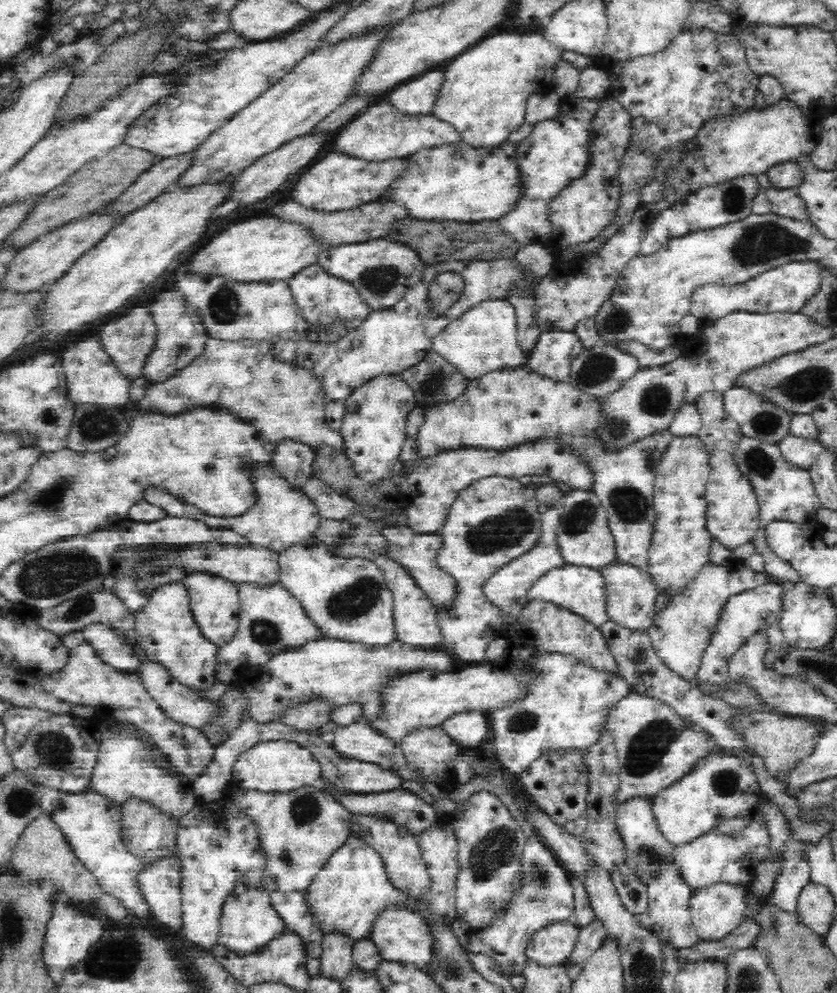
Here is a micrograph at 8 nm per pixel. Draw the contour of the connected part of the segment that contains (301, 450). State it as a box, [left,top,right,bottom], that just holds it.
[271,442,313,494]

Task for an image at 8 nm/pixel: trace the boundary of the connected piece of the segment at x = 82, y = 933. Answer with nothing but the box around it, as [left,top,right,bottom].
[40,899,103,974]

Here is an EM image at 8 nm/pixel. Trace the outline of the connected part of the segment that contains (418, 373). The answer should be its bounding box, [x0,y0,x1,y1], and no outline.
[399,350,471,414]

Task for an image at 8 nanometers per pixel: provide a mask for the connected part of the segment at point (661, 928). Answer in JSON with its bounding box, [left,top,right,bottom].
[636,865,702,950]

